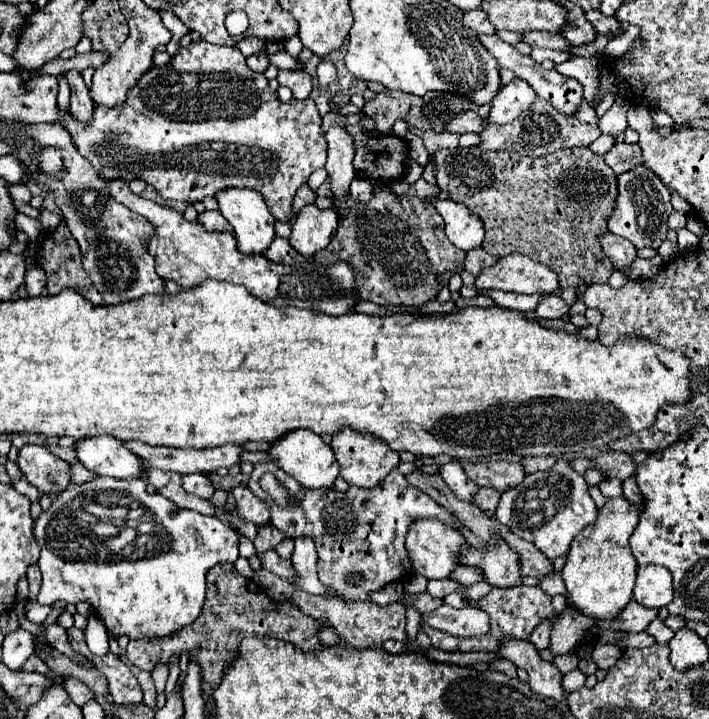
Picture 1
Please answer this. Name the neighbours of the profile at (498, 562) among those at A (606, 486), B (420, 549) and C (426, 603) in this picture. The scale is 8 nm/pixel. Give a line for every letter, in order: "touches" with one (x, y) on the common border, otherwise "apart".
A: apart
B: touches (458, 554)
C: apart

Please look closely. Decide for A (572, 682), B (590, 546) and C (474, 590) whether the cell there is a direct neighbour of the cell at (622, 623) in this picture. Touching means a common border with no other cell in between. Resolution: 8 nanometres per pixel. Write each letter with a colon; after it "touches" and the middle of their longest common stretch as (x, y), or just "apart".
A: apart
B: touches (617, 614)
C: apart

